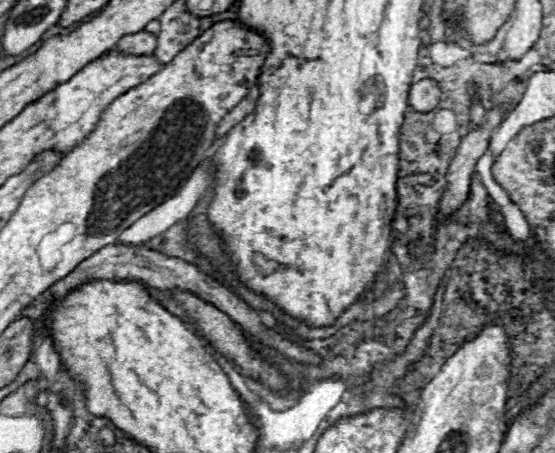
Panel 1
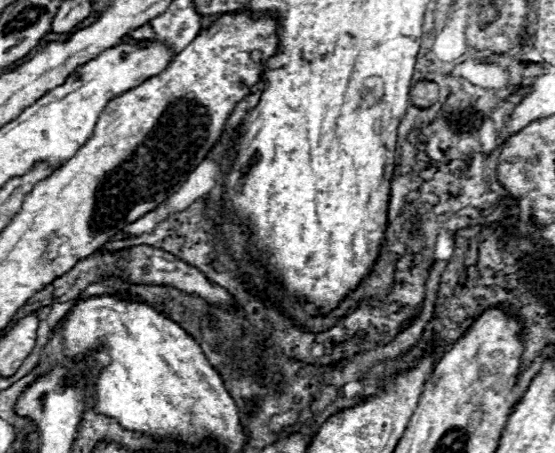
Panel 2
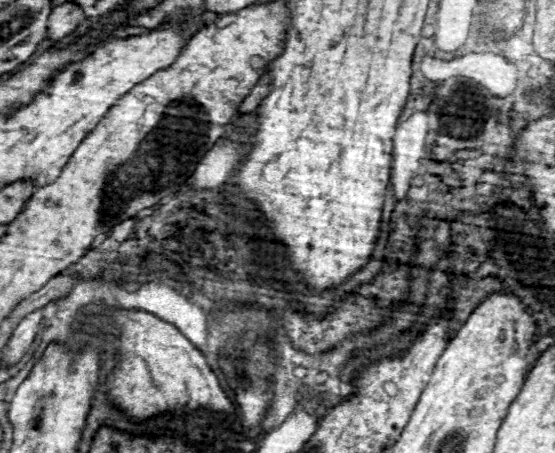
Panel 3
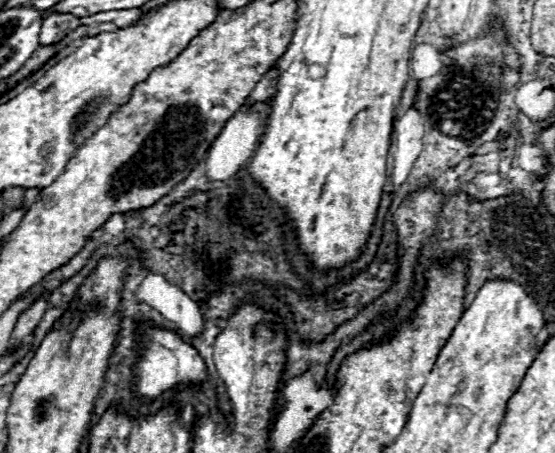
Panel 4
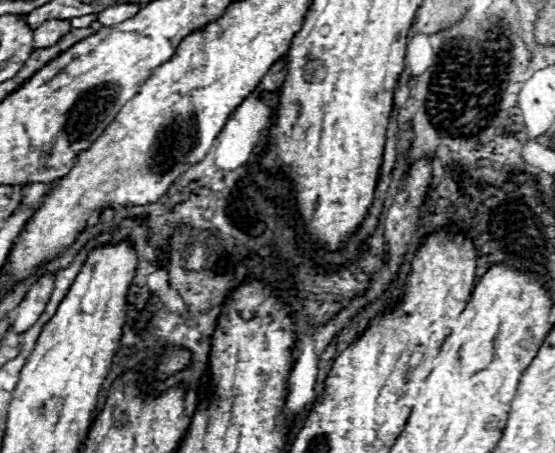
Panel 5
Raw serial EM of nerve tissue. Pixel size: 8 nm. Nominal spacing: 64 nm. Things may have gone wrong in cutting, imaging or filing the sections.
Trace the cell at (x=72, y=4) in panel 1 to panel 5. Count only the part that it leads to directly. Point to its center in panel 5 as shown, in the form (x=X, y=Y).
(x=51, y=32)

